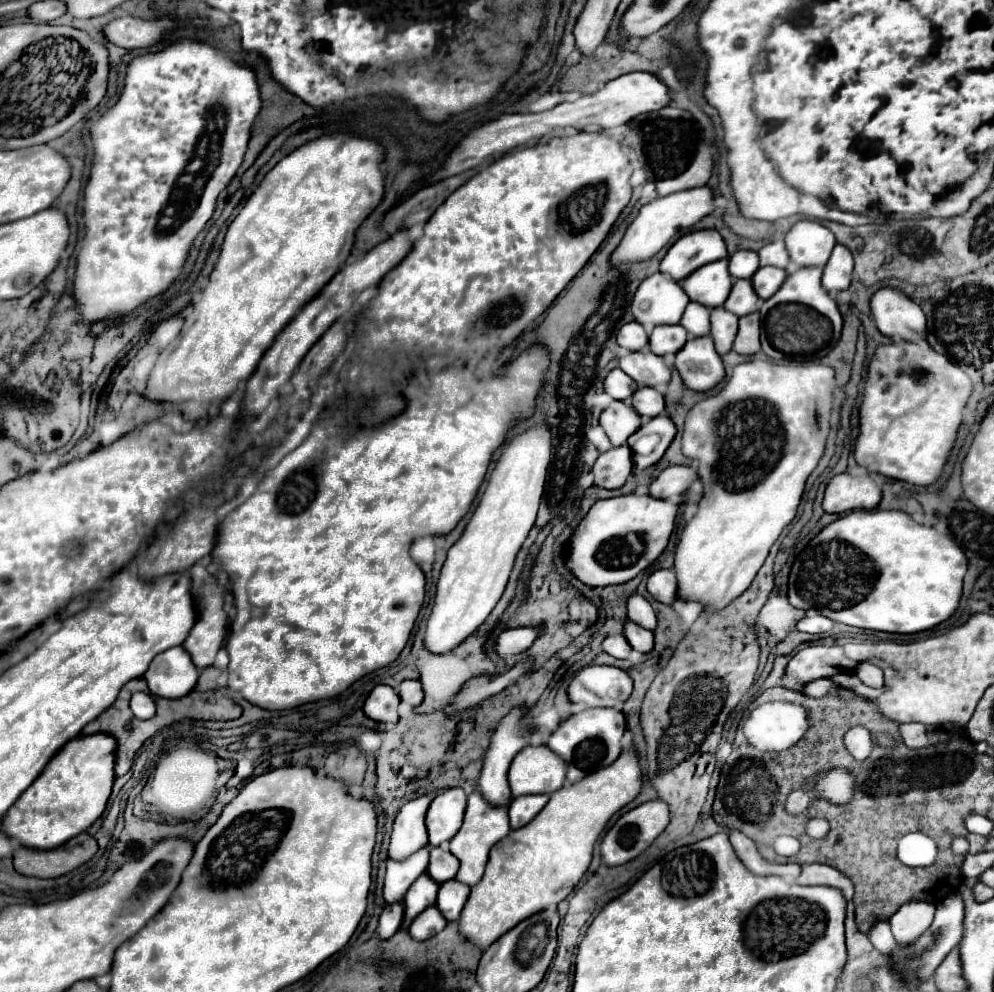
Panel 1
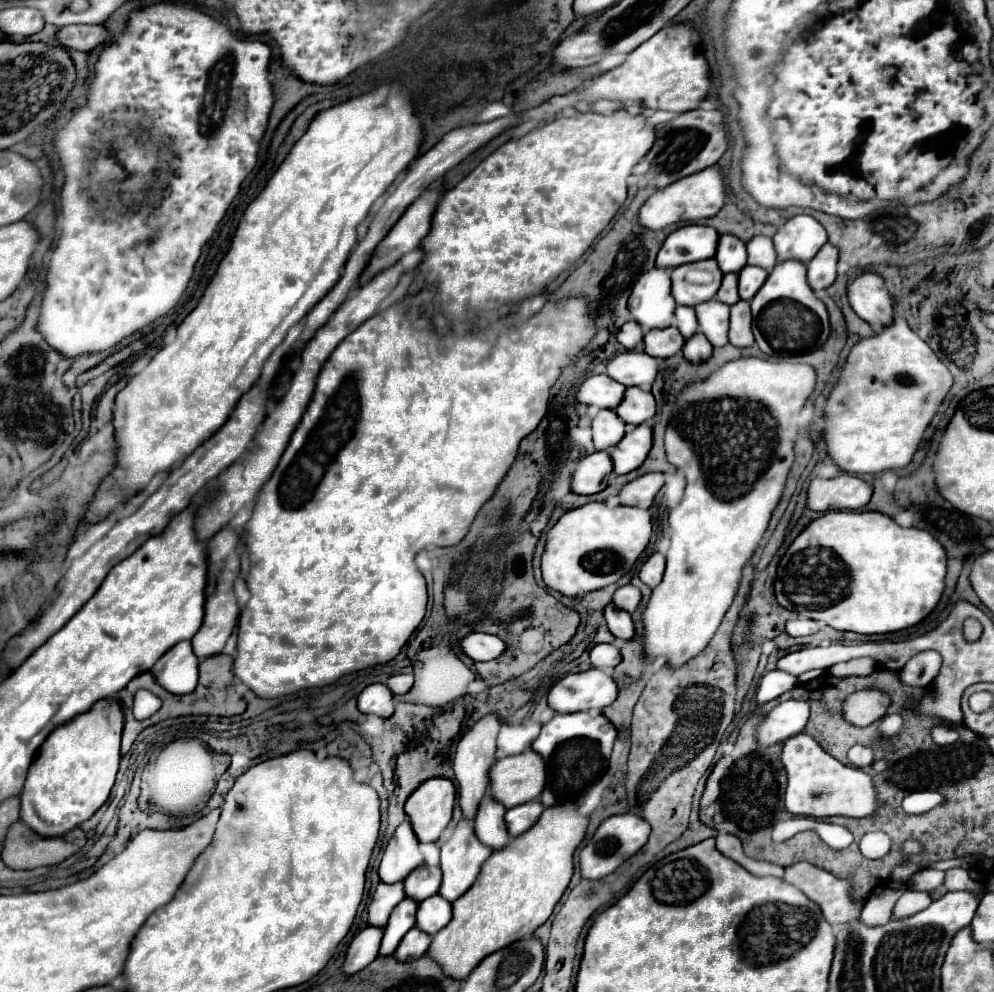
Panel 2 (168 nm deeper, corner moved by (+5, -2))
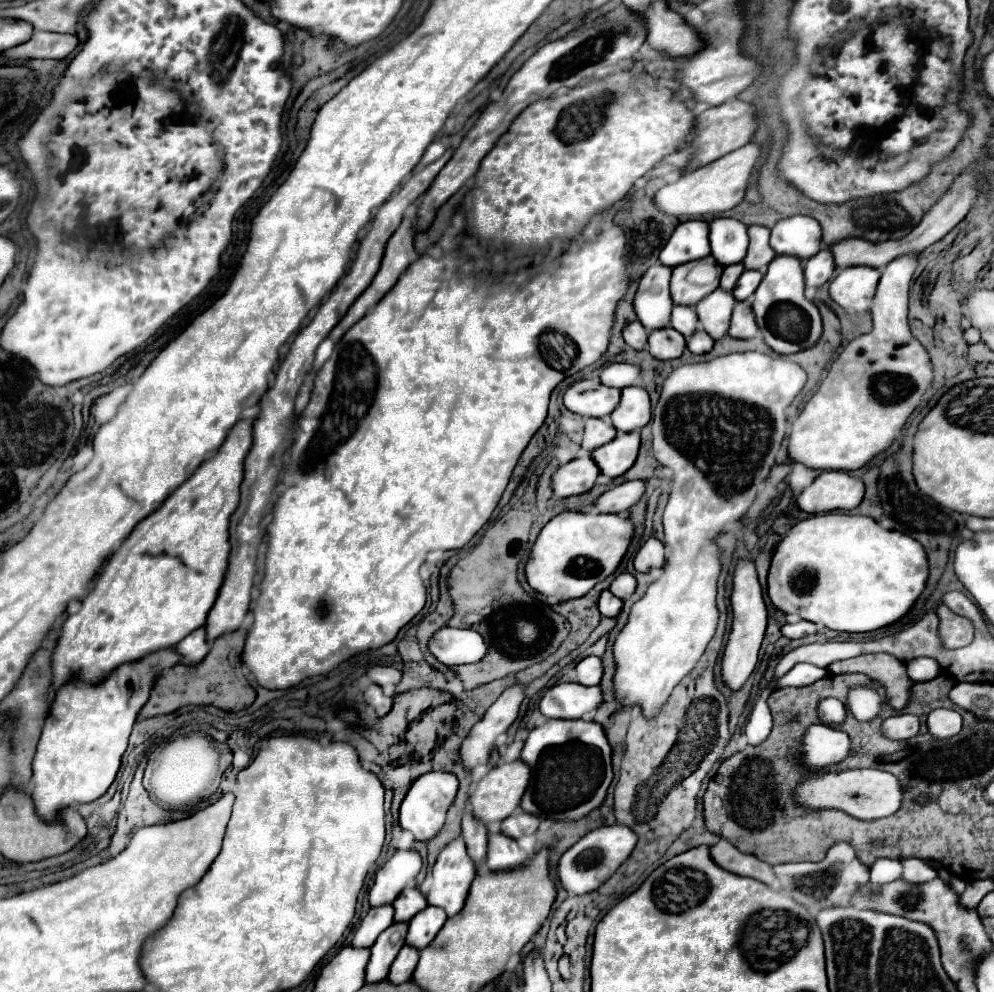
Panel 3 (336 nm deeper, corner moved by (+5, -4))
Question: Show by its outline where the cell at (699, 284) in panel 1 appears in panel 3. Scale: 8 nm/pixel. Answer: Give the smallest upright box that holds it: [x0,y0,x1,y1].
[670,256,722,306]

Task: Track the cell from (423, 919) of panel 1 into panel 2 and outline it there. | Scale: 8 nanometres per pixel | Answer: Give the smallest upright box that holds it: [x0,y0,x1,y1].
[396,926,432,962]

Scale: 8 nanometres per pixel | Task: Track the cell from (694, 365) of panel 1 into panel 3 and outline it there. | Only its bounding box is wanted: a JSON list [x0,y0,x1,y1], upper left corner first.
[688,330,714,354]

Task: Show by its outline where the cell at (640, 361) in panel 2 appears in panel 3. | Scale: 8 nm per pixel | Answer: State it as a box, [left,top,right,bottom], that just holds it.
[600,364,640,388]

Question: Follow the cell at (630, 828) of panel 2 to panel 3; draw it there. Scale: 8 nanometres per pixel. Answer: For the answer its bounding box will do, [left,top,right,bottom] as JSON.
[558,826,636,896]

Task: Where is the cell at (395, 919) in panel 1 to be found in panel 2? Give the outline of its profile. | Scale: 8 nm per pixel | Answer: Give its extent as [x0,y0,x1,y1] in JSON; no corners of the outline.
[342,926,384,974]

